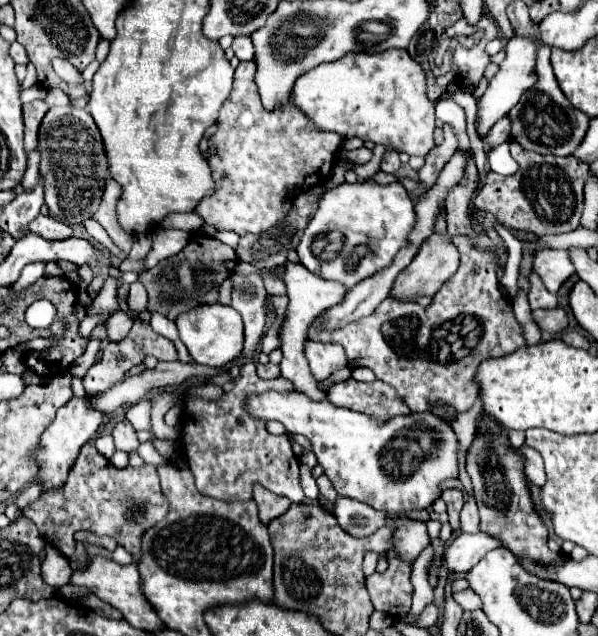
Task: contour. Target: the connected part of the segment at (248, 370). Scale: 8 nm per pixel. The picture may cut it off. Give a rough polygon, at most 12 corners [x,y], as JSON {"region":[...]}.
{"region":[[250,361],[221,400],[193,398],[181,446],[201,494],[253,484],[301,504],[289,436],[247,414],[247,394],[293,392]]}

